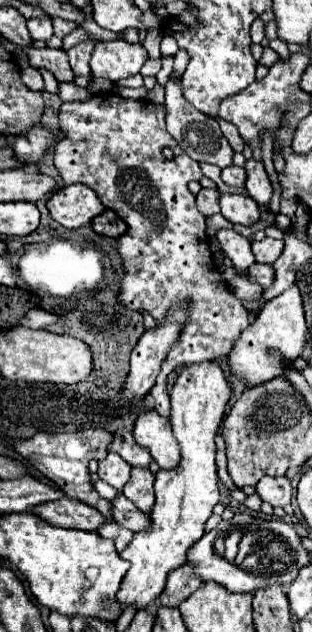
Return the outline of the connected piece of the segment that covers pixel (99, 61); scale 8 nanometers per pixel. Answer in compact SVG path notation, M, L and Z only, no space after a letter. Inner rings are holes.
M115 39L107 43L97 43L89 65L93 77L103 77L115 83L119 79L127 79L129 75L139 73L145 61L147 51L141 43L129 45L123 39Z

